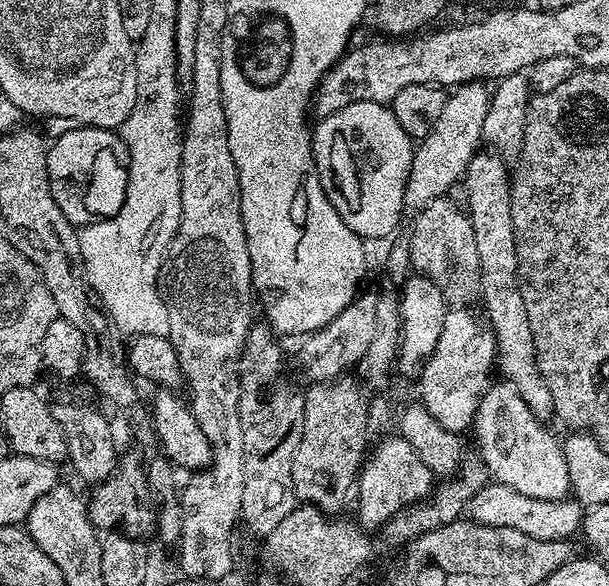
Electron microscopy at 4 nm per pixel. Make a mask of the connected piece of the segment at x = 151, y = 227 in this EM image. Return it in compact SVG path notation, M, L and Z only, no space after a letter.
M168 19L168 27L160 23L158 29L154 25L147 25L146 35L142 43L137 44L134 49L136 55L136 78L138 79L138 91L136 92L136 102L130 111L130 115L120 124L118 130L120 138L124 140L124 146L128 148L128 186L122 207L113 217L105 217L99 221L92 222L91 225L83 226L79 230L80 246L82 247L82 259L84 260L84 275L88 278L89 286L96 298L104 304L104 310L112 317L112 322L116 324L121 334L128 335L156 335L165 336L168 331L168 316L166 307L160 298L158 282L160 279L160 265L168 252L168 247L172 243L172 236L178 231L178 223L182 215L182 179L180 178L180 142L182 140L182 88L179 79L176 77L176 55L175 55L175 23Z

